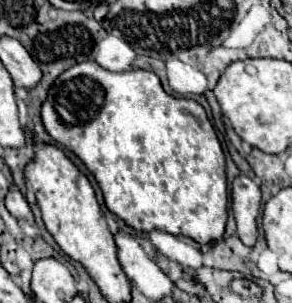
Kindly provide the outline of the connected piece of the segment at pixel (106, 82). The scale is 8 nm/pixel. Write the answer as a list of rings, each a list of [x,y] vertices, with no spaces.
[[[81,62],[65,70],[51,86],[41,108],[49,136],[71,150],[95,176],[103,190],[107,208],[139,232],[161,230],[187,236],[199,244],[222,238],[227,222],[226,162],[221,142],[207,118],[205,108],[187,98],[169,96],[157,78],[147,70],[109,72],[97,62]]]

